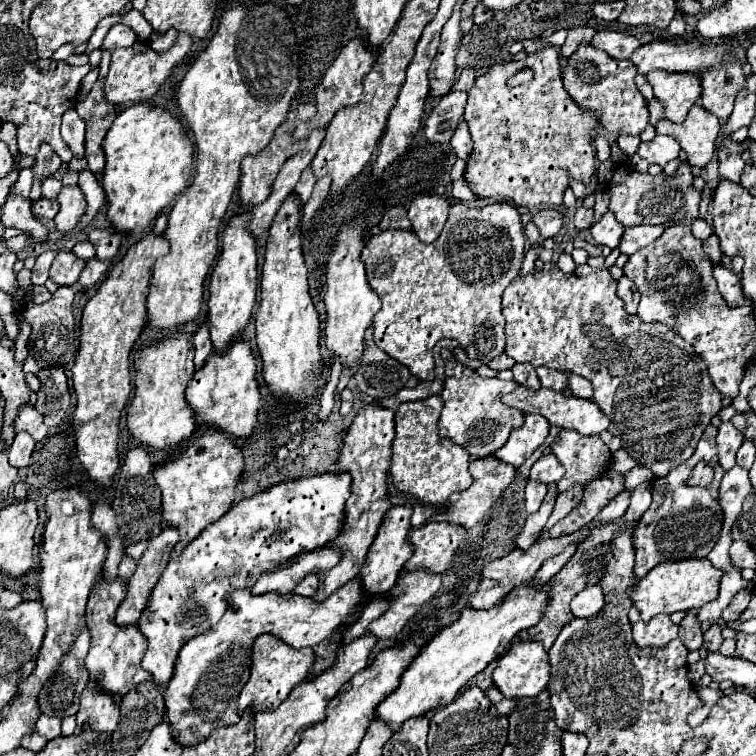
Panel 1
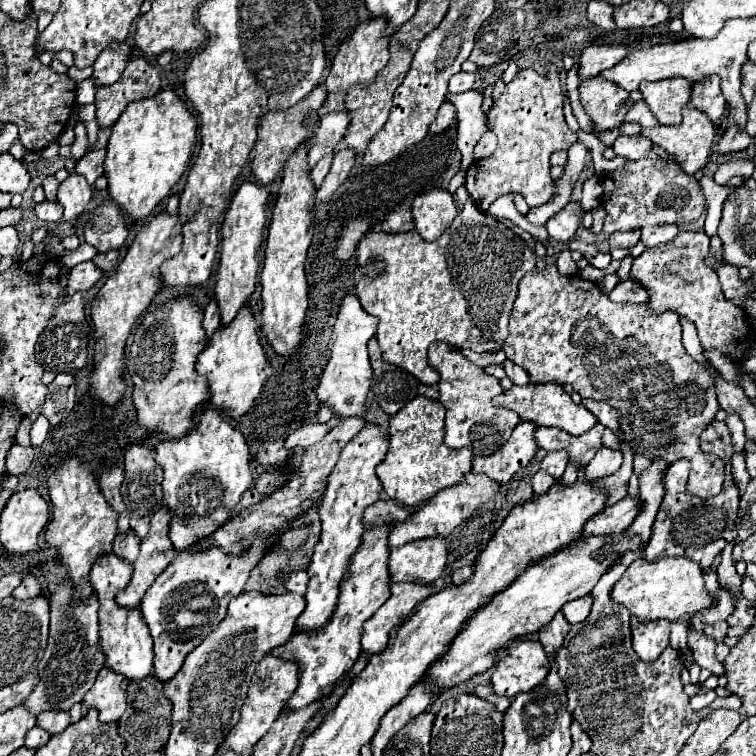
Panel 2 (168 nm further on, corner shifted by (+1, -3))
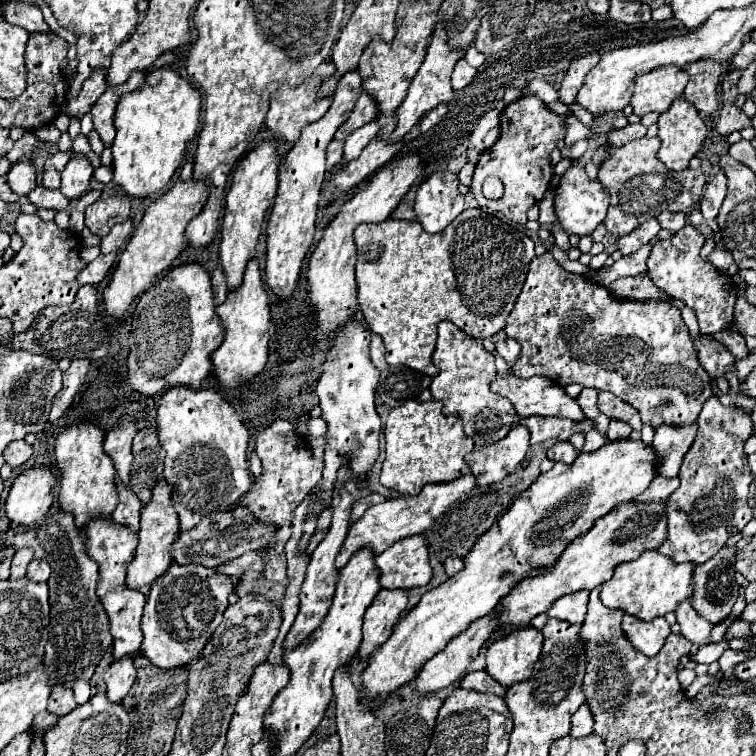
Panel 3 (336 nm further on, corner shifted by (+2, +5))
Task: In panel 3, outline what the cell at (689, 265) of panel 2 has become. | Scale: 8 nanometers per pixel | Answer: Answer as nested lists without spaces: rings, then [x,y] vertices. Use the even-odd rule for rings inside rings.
[[[686,225],[680,229],[672,239],[658,241],[652,247],[650,259],[648,259],[648,273],[654,285],[668,295],[684,301],[698,317],[700,333],[714,335],[716,331],[722,331],[732,323],[734,313],[734,301],[736,301],[736,287],[732,279],[724,273],[720,273],[714,265],[702,261],[700,249],[706,243],[706,237],[692,225]]]

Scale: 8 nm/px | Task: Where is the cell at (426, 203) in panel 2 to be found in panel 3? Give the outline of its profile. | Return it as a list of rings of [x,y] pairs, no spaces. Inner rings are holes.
[[[452,171],[432,173],[420,183],[414,211],[426,233],[444,231],[464,211],[464,195],[460,195],[458,183],[458,175]]]

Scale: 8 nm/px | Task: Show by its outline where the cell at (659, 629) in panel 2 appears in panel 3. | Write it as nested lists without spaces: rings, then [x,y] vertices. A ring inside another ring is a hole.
[[[624,615],[622,617],[622,631],[624,631],[626,639],[640,653],[644,653],[646,657],[654,657],[662,649],[666,637],[670,635],[670,625],[664,617],[646,623],[646,621],[640,621],[632,615]]]

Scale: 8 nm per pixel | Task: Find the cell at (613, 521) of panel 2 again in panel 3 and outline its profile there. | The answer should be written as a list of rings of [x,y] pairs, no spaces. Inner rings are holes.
[[[658,475],[658,477],[652,481],[652,485],[650,485],[642,495],[638,495],[634,501],[636,501],[636,503],[666,501],[668,495],[672,495],[672,493],[678,489],[678,485],[680,485],[680,479],[678,479],[678,477],[676,477],[676,479],[668,479],[668,477]]]

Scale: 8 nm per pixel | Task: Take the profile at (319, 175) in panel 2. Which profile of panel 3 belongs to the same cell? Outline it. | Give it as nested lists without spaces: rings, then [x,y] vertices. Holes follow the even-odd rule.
[[[332,141],[328,145],[328,163],[326,163],[328,171],[334,169],[334,165],[338,165],[342,161],[342,151],[344,151],[344,141]]]

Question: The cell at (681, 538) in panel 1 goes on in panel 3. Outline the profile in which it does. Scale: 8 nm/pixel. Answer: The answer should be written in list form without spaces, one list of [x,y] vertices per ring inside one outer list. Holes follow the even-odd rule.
[[[718,397],[708,399],[708,403],[704,403],[700,415],[698,415],[698,433],[696,439],[692,443],[692,447],[688,449],[688,453],[684,455],[682,467],[680,467],[680,487],[668,497],[668,539],[666,543],[658,549],[658,553],[670,557],[674,563],[694,563],[700,565],[706,559],[712,559],[712,555],[716,555],[720,551],[720,547],[724,547],[724,543],[728,541],[730,535],[738,533],[744,529],[744,525],[752,519],[752,509],[748,507],[748,487],[754,479],[754,475],[750,473],[748,461],[746,461],[746,453],[744,453],[744,443],[746,439],[754,433],[752,427],[752,419],[748,413],[738,411],[738,407],[724,407]]]

